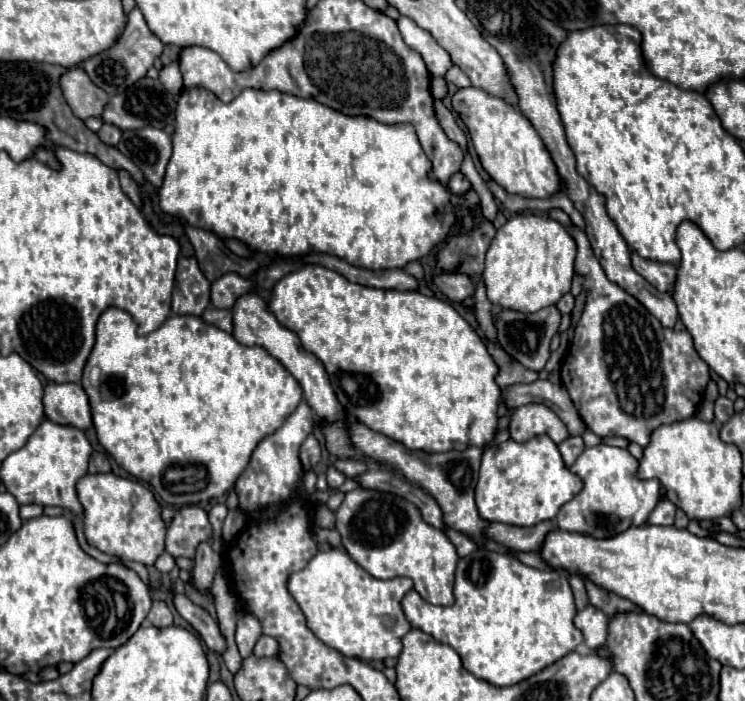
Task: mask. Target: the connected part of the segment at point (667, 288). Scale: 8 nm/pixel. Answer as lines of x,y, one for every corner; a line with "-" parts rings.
632,252
632,266
634,266
634,270
636,270
640,276
644,276
658,292
668,292
668,294
672,294
674,282
676,282
676,266
640,258
636,252

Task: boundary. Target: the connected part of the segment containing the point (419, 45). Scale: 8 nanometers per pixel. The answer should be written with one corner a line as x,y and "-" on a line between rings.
400,16
398,20
398,28
402,32
404,42
414,48
426,62
432,78
444,76
448,72
448,68
454,66
450,54
432,38
430,32
426,32
424,28
420,28
412,18
408,16

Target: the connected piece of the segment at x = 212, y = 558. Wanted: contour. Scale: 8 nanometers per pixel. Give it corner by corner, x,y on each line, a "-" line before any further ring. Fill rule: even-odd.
200,542
194,558
194,586
204,594
212,586
212,578
222,564
222,556
212,550
210,542

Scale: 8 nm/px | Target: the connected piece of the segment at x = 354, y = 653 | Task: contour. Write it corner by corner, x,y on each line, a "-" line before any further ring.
344,550
318,552
302,570
288,580
288,590
306,614
308,628
330,648
360,660
396,658
410,624
402,610
402,598
412,590
410,578
378,580
356,564

